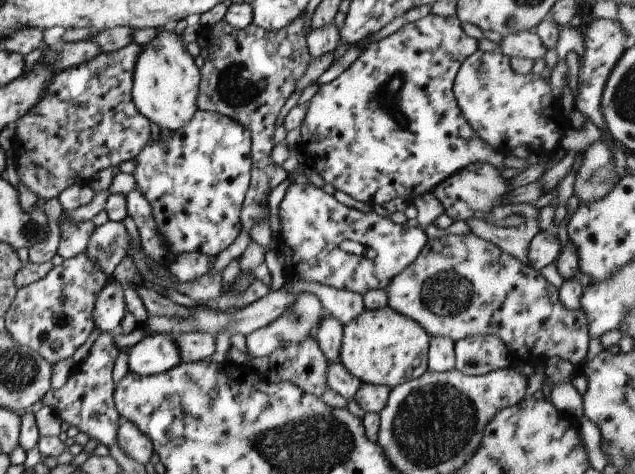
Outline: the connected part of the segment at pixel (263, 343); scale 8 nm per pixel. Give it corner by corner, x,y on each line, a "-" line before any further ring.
300,293
294,306
280,320
246,336
248,358
269,356
289,342
301,342
308,334
314,335
325,314
318,296

